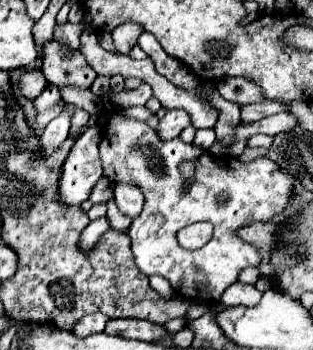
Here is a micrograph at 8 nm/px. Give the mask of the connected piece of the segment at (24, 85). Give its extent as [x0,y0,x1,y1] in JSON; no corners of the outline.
[21,70,47,100]

